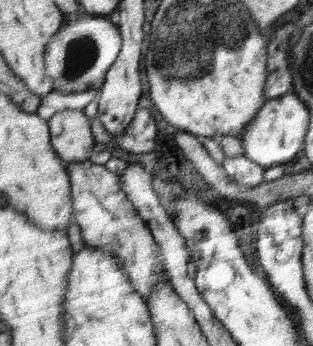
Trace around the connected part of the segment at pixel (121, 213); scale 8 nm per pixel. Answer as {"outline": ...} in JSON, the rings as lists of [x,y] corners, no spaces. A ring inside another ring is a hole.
{"outline":[[[89,159],[64,165],[70,179],[75,220],[81,231],[82,242],[85,246],[96,246],[120,257],[125,270],[129,272],[134,290],[142,294],[142,300],[148,303],[150,290],[166,272],[159,247],[150,233],[150,227],[142,219],[142,215],[138,215],[138,211],[133,209],[133,201],[123,188],[120,176]]]}

